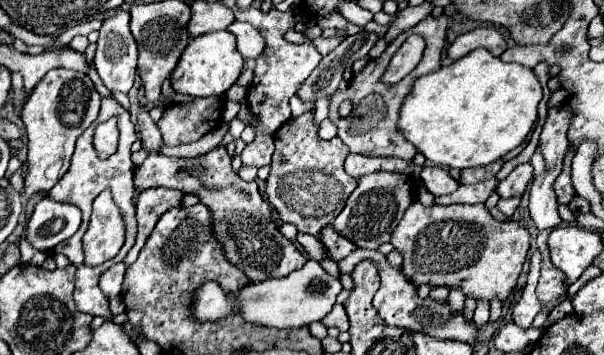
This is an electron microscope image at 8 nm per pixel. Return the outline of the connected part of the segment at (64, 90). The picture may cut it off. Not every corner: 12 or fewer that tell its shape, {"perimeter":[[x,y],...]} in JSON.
{"perimeter":[[49,70],[23,108],[25,196],[47,196],[99,114],[89,76]]}

